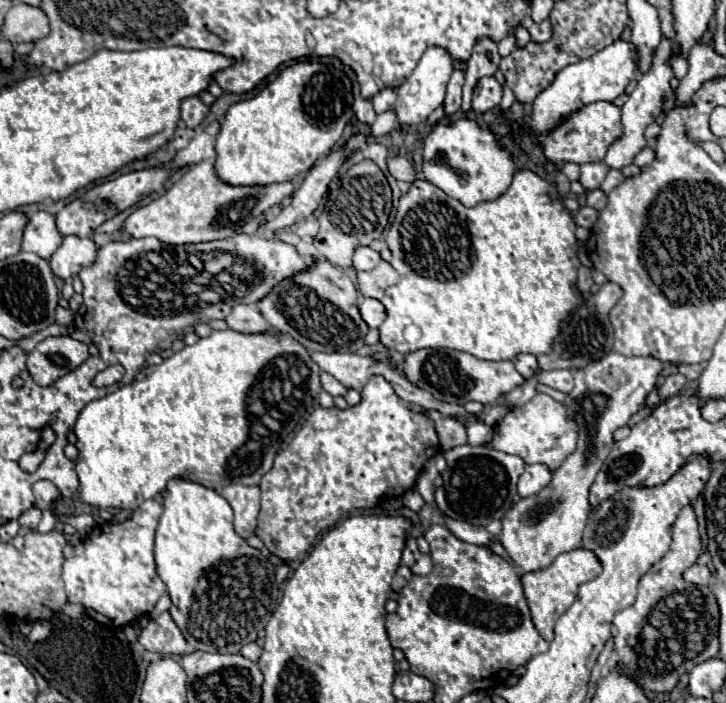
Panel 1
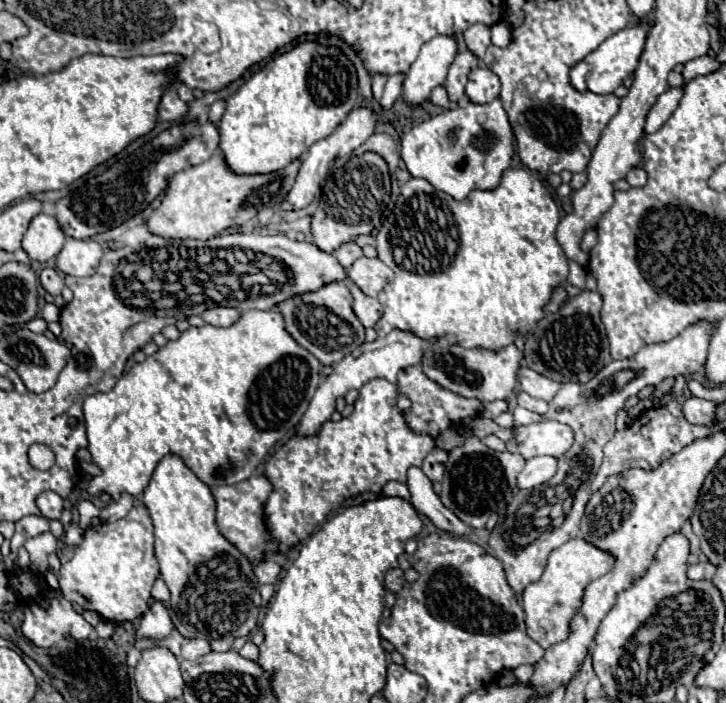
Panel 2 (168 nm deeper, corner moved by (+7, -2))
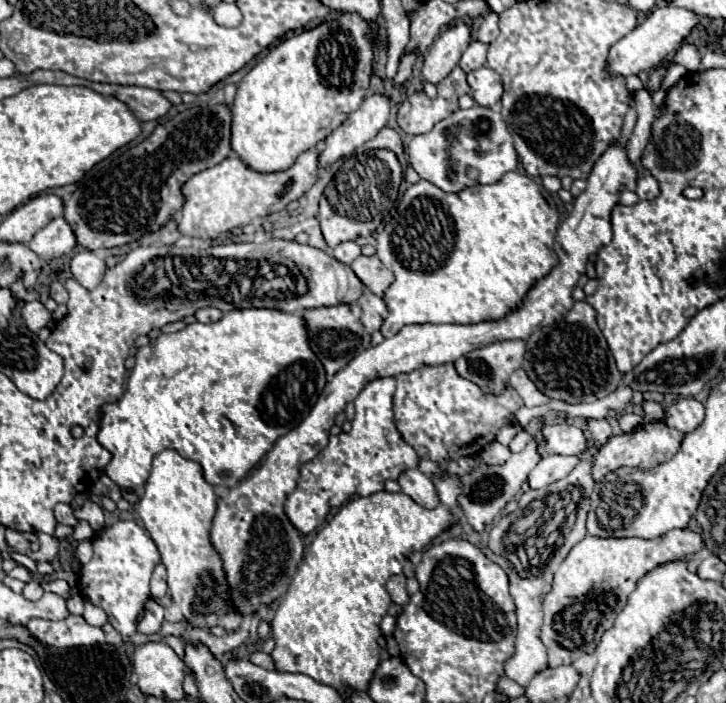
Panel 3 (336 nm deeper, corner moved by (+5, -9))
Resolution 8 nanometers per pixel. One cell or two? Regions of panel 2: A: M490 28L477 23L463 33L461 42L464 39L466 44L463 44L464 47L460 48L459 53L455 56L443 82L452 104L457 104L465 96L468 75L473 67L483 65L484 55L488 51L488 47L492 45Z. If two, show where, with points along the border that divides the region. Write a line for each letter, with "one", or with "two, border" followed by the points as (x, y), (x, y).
A: two, border (463, 47), (476, 59), (477, 66)

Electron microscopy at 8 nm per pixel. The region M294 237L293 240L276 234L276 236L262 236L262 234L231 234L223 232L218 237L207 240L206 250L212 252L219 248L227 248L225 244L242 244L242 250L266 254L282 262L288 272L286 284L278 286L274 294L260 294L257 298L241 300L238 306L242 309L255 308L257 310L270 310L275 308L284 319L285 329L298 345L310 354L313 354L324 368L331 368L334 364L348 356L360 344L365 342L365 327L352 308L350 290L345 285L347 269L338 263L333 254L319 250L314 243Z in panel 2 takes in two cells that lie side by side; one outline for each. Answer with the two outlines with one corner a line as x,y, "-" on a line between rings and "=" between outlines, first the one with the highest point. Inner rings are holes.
223,232
218,237
211,237
207,240
208,247
206,250
212,252
219,248
227,248
225,244
232,244
231,248
234,248
234,244
242,244
242,250
252,250
252,252
266,254
266,256
272,256
276,258
278,262
282,262
288,272
288,280
286,284
280,284
278,286
278,292
274,294
260,294
257,298
250,298
248,300
241,300
238,306
242,309
255,308
257,310
270,310
277,306
277,303
282,302
284,299
292,297
295,294
303,294
309,291
319,290
323,284
328,284
334,281
345,281
347,279
347,269
344,269
338,263
338,260
333,254
328,254
319,250
314,243
294,237
293,240
282,236
282,234
276,234
276,236
262,236
262,234
231,234
231,232
=
334,281
323,284
319,290
295,294
277,303
275,309
282,314
285,329
298,345
313,354
324,368
331,368
334,364
348,356
360,344
365,342
365,327
352,308
350,290
345,281

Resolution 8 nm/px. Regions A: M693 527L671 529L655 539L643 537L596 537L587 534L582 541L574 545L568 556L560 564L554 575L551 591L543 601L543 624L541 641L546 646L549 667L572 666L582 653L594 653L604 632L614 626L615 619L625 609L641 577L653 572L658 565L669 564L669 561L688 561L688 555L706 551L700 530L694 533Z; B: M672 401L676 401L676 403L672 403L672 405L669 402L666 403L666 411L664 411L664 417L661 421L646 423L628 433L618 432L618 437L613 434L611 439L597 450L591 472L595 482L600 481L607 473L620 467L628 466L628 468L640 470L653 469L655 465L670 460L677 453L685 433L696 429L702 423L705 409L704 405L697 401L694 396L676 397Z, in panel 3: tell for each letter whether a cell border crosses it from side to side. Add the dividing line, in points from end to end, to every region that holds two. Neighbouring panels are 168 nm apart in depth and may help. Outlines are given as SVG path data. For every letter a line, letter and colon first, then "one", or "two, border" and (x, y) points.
A: one
B: two, border (662, 420), (671, 428), (676, 428), (684, 433)

